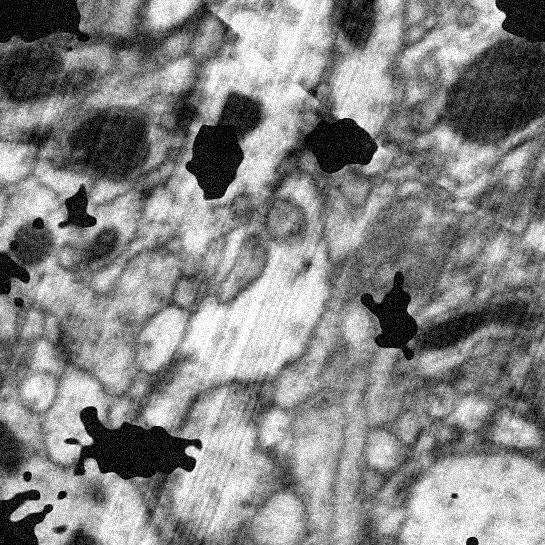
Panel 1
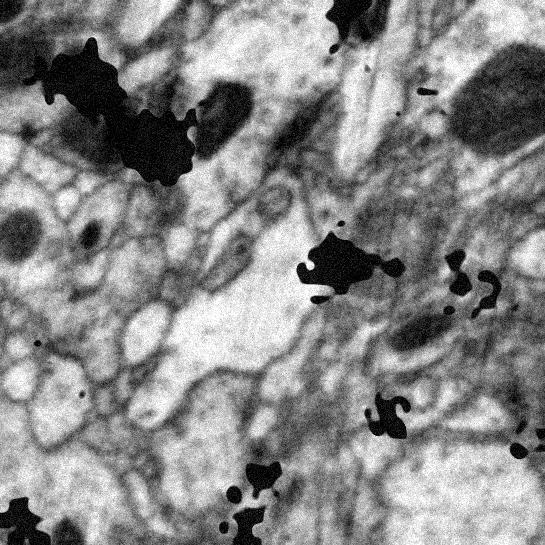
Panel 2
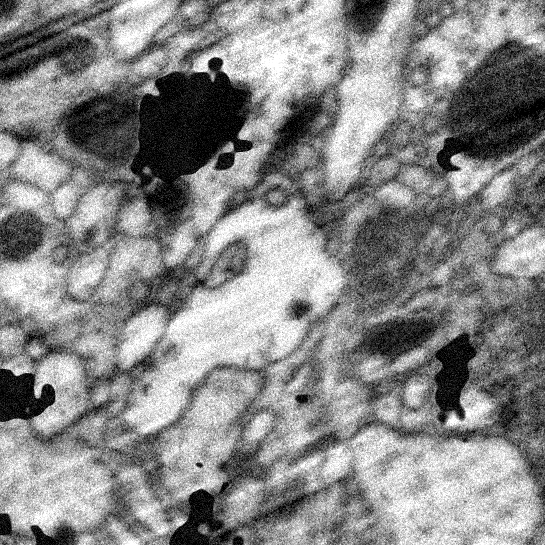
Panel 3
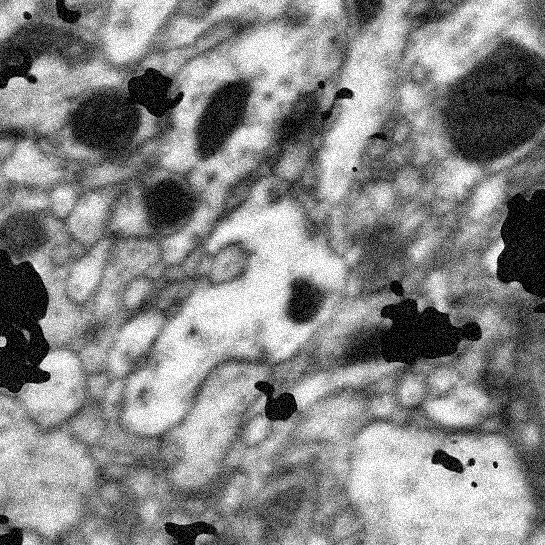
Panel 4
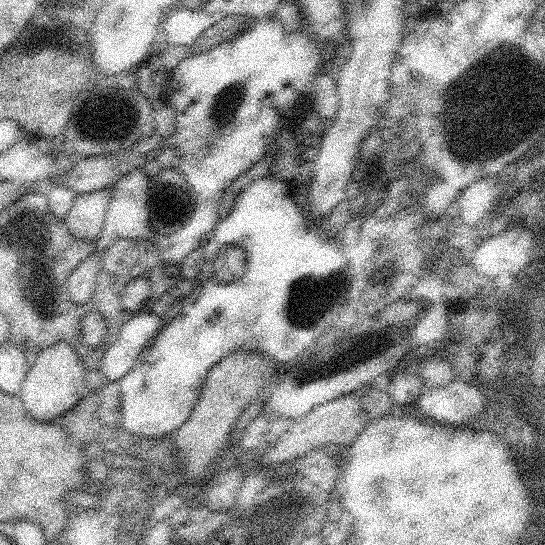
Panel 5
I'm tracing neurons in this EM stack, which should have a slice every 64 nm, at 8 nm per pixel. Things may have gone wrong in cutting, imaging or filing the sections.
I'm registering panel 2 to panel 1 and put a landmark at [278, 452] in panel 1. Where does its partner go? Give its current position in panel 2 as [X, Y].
[266, 444]

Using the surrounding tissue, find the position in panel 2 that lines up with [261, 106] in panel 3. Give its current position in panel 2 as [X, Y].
[261, 106]

